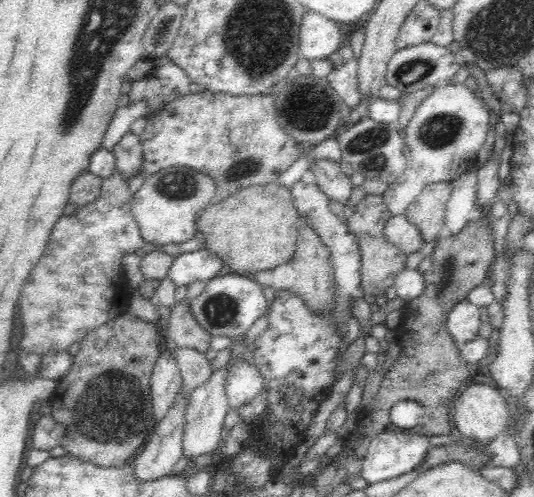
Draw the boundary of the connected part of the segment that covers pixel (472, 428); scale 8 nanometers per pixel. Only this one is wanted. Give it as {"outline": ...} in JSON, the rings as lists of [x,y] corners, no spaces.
{"outline":[[[472,384],[453,402],[454,423],[461,438],[469,438],[474,445],[484,445],[507,429],[509,407],[505,396],[494,384]]]}

